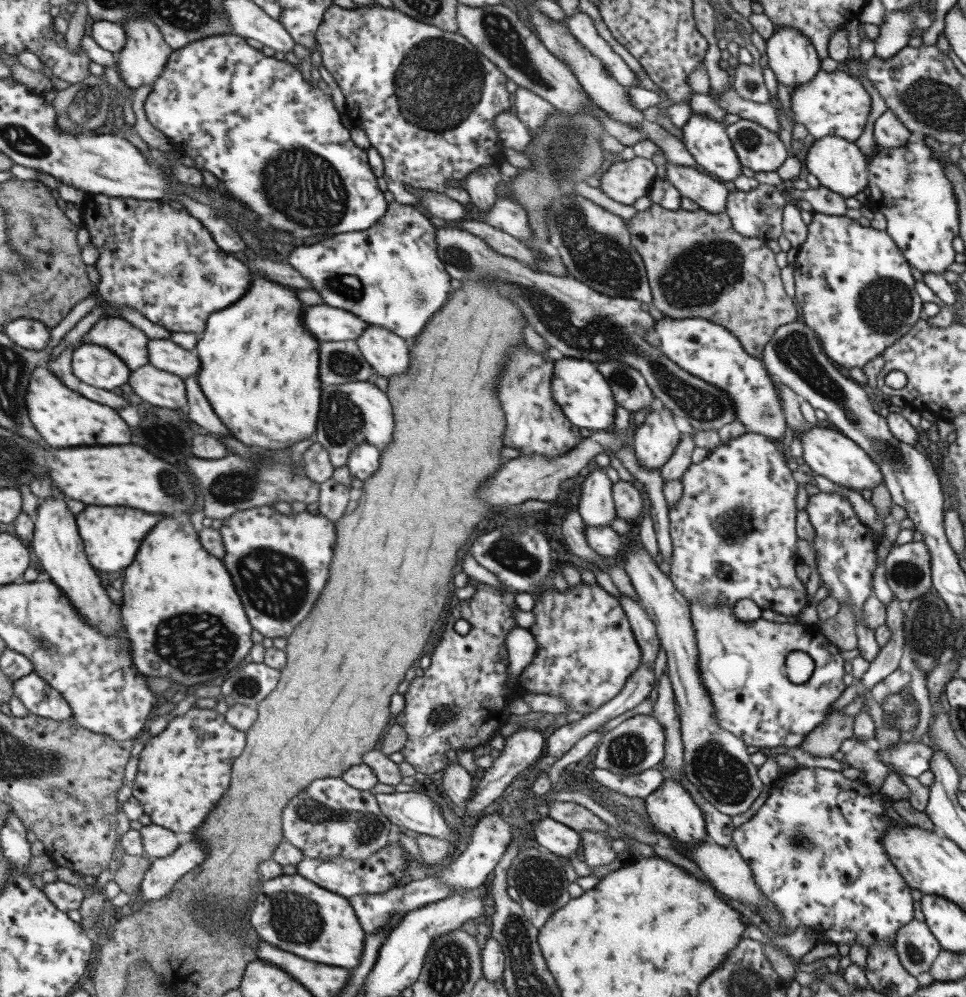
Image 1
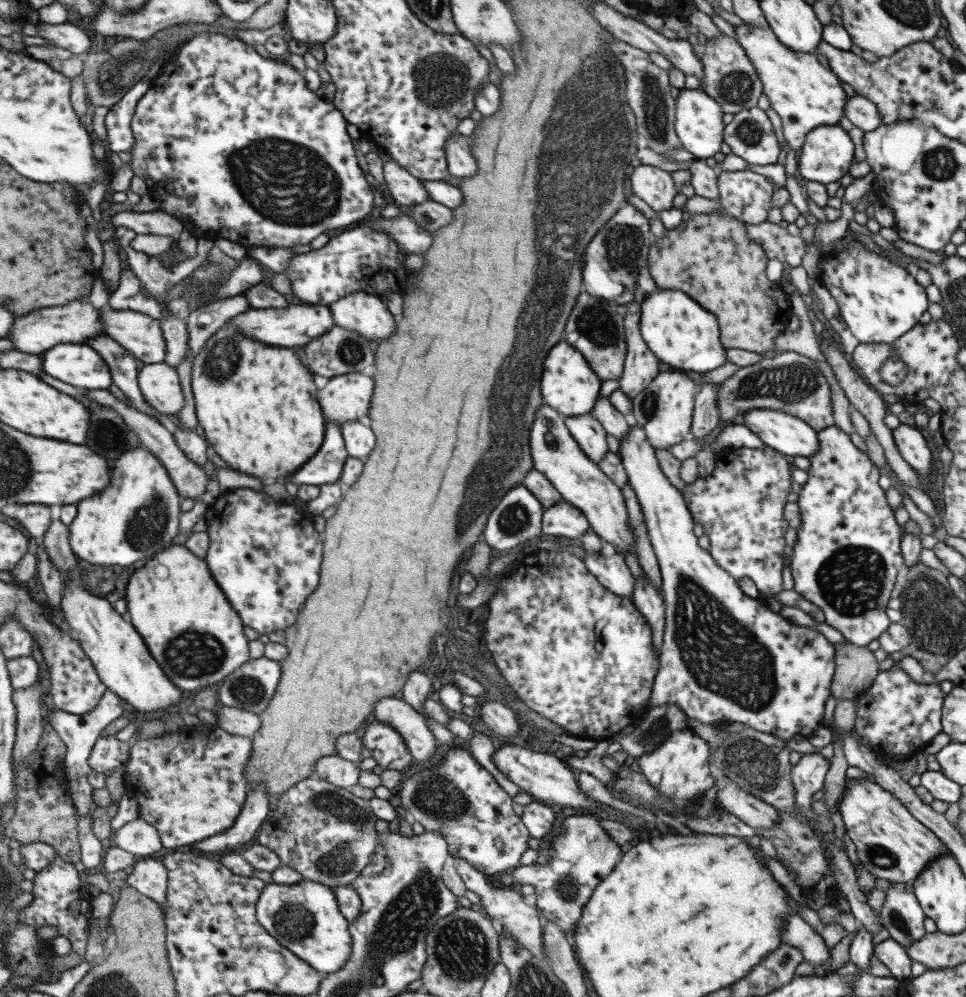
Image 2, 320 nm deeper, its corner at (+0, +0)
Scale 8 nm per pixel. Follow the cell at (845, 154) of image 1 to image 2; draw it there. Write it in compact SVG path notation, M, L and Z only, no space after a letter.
M839 125L821 126L813 128L807 132L803 145L798 149L797 172L806 181L820 182L827 184L839 180L843 174L847 173L849 166L853 162L854 145L852 144L847 132L842 130Z

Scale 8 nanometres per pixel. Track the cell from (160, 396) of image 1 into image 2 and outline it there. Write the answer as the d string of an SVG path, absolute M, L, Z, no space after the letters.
M164 361L142 364L136 381L144 401L159 414L176 414L184 398L178 374Z

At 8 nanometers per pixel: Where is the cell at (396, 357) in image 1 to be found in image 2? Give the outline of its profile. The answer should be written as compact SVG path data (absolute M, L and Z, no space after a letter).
M355 291L327 307L335 325L358 332L367 342L383 342L395 330L393 316L375 295Z

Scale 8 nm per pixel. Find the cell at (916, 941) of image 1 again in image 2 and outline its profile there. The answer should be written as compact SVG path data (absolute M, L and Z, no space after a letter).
M890 883L885 891L885 899L880 909L880 921L887 929L889 937L901 946L908 947L925 934L922 925L925 917L913 893L904 889L904 883Z

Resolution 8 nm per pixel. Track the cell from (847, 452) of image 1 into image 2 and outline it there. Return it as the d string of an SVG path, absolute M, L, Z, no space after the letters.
M751 409L742 412L743 424L764 442L787 458L809 458L818 447L816 430L804 420L782 412Z

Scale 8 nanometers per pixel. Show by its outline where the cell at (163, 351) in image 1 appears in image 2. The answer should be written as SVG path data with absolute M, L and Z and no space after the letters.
M109 305L99 308L104 333L118 343L135 360L153 364L164 360L165 343L157 319L134 310L115 310Z

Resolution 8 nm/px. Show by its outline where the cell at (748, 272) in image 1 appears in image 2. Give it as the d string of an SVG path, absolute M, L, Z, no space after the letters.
M723 213L693 214L682 220L677 227L667 229L665 237L655 239L646 258L649 274L657 289L678 290L689 295L718 321L718 331L723 349L737 348L764 355L775 353L777 334L786 329L787 320L793 313L789 310L788 295L779 283L765 277L768 258L763 249L746 235L744 224Z

